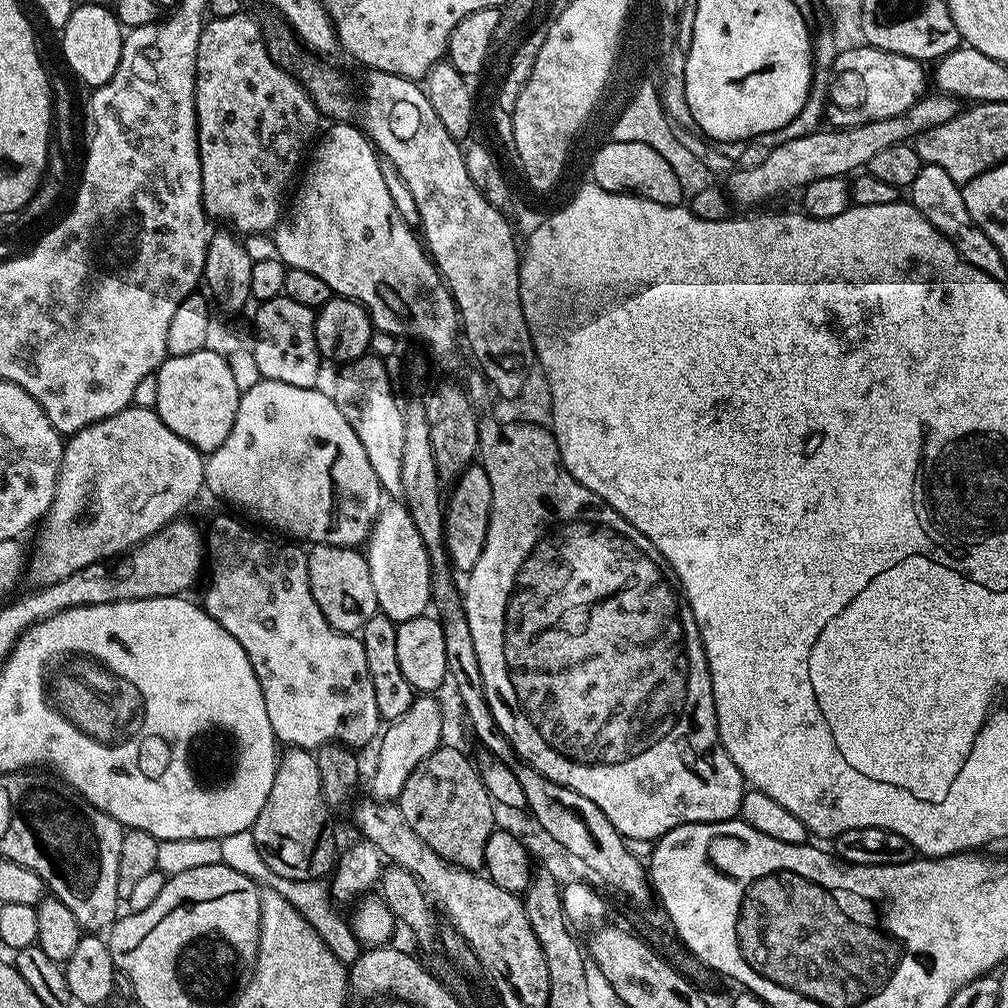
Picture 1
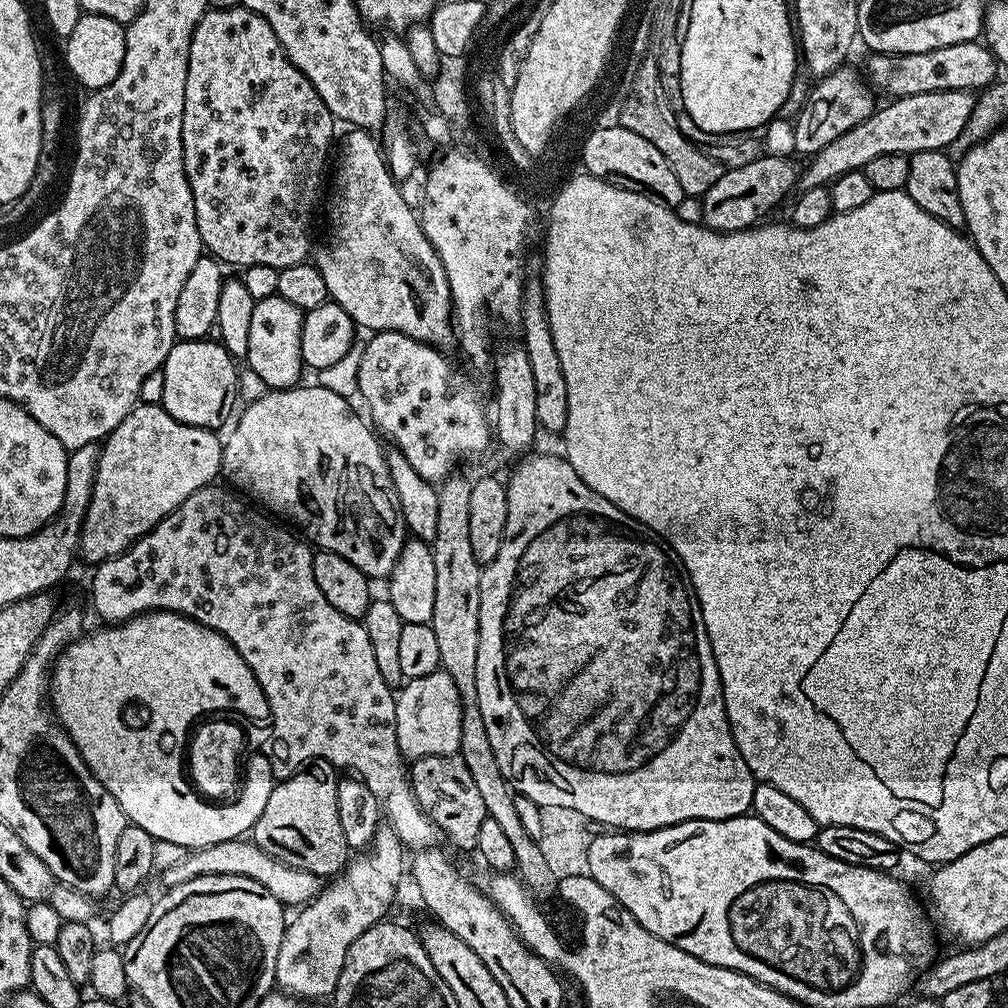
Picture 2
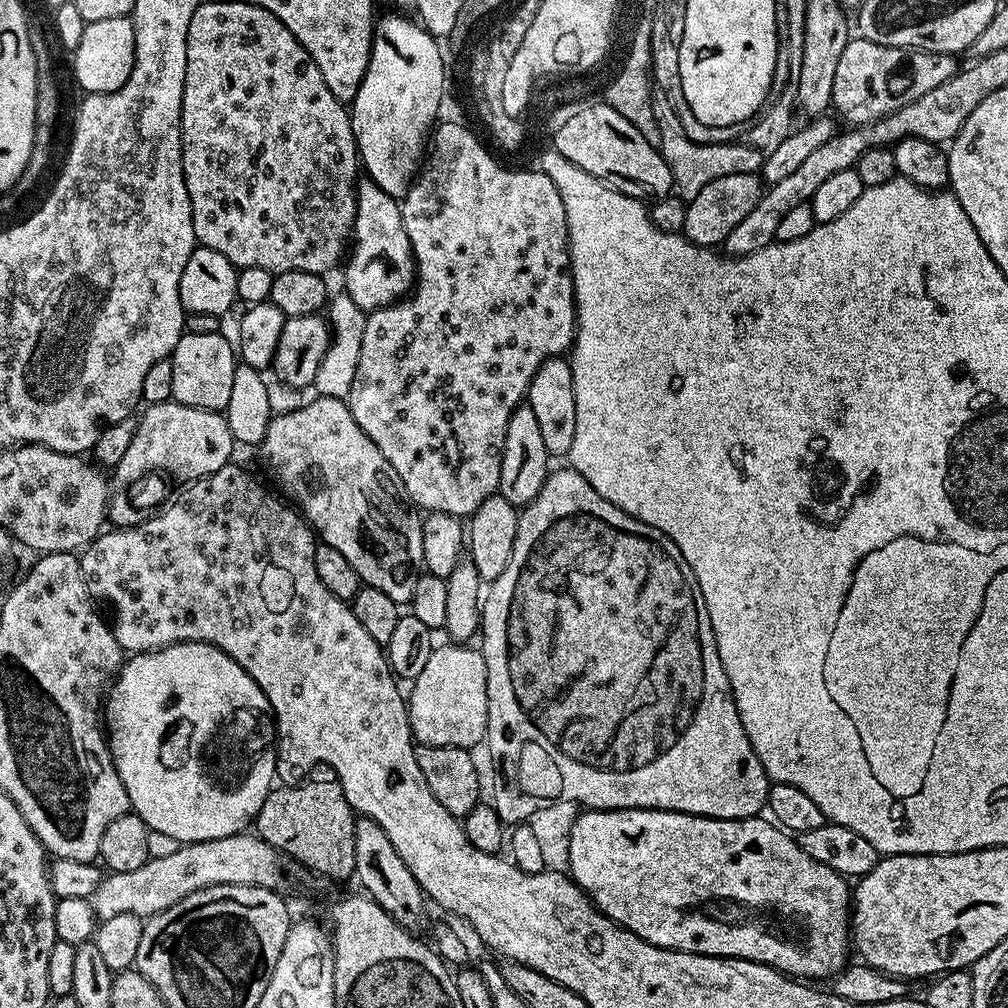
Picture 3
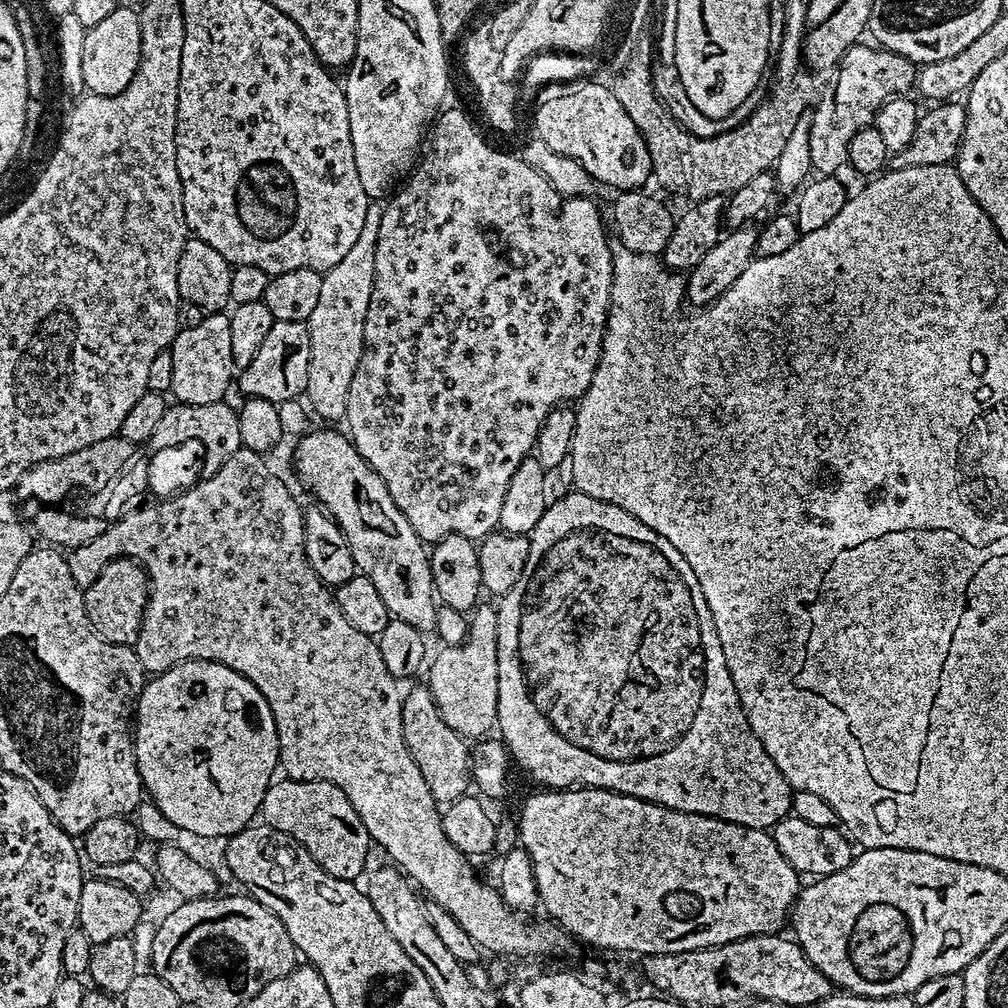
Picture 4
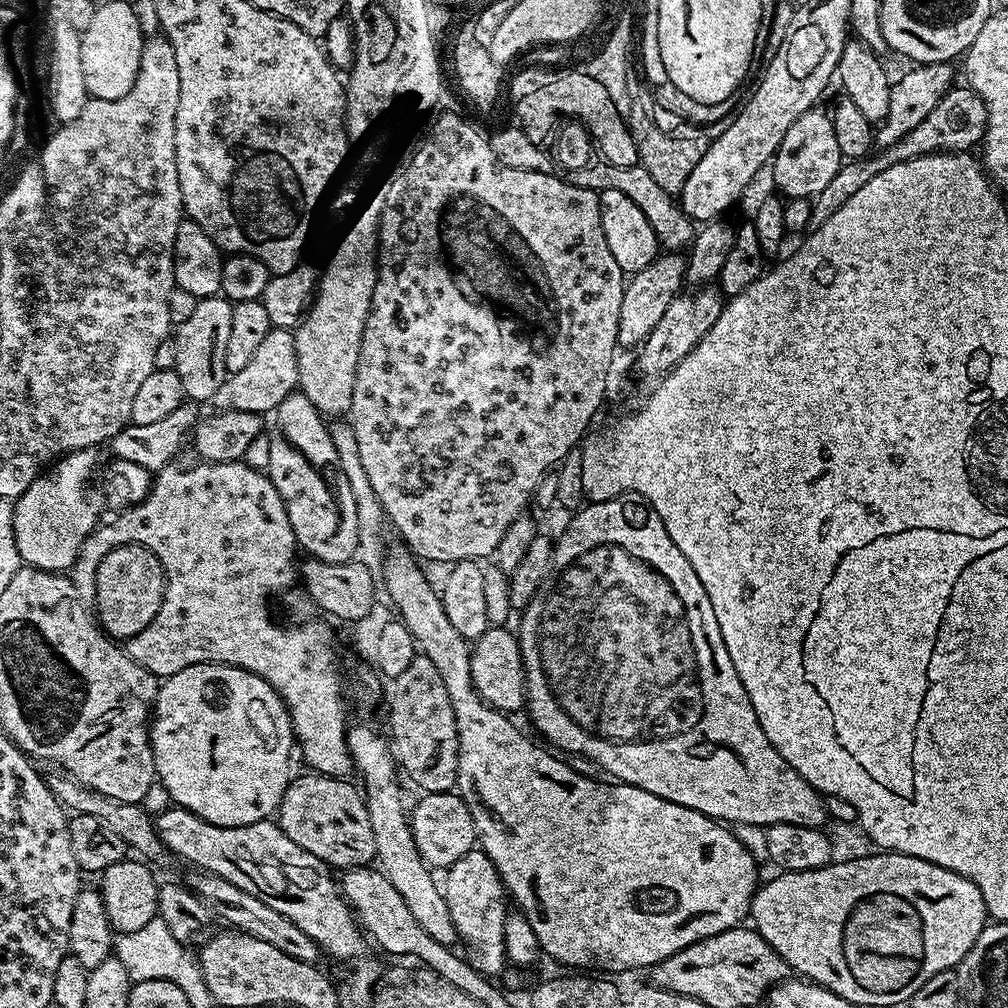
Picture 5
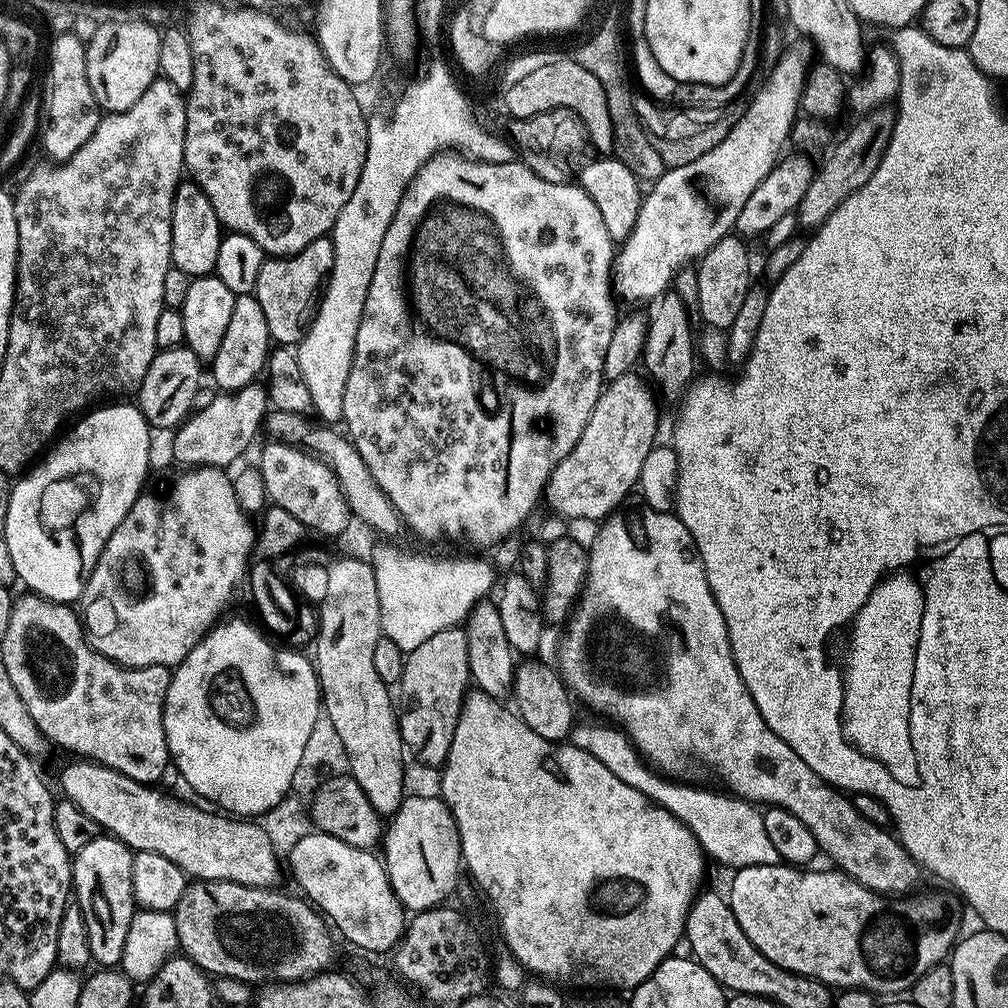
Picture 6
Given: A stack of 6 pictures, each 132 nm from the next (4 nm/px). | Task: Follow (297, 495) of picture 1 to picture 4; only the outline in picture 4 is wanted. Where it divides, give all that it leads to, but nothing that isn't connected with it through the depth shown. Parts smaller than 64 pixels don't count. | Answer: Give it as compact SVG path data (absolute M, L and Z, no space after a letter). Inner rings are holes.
M320 426L310 430L295 441L296 444L296 476L316 495L317 505L322 506L336 525L344 531L346 542L350 546L350 554L354 554L356 571L359 575L370 578L378 594L382 594L382 602L386 602L389 617L410 622L410 626L421 630L432 630L436 627L436 609L438 601L432 586L429 549L423 540L414 534L414 526L406 522L406 514L398 510L394 498L390 498L390 490L386 490L386 482L378 478L378 474L358 454L351 439L343 431L331 432L331 427Z

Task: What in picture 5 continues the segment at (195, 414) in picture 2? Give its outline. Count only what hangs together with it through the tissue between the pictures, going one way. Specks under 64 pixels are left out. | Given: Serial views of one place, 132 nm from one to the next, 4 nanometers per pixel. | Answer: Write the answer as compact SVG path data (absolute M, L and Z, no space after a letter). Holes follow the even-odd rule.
M220 294L200 298L194 314L175 329L176 367L174 370L182 382L182 390L189 401L211 401L218 386L222 386L226 375L224 355L226 354L226 338L230 338L232 305L232 301L224 299Z

